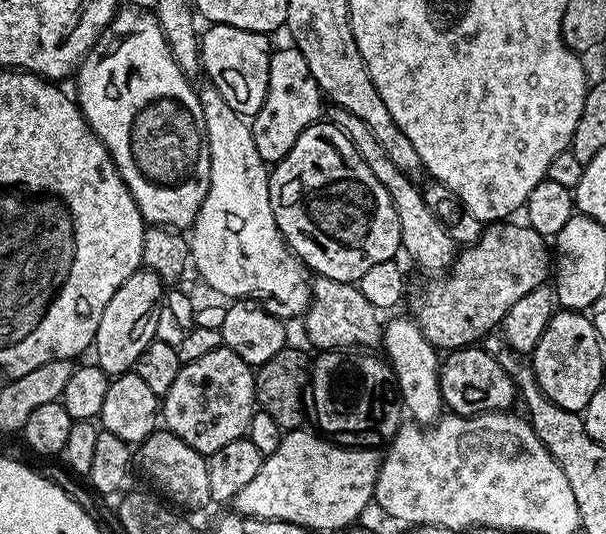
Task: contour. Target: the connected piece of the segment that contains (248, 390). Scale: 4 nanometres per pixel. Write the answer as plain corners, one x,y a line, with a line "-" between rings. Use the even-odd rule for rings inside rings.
220,346
181,366
173,386
161,400
160,417
169,432
207,457
234,439
245,436
256,408
253,368
240,355

